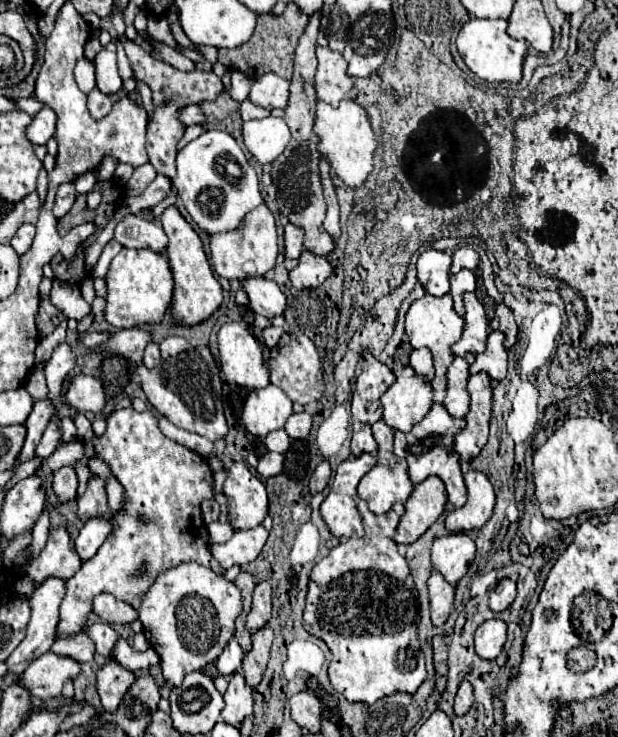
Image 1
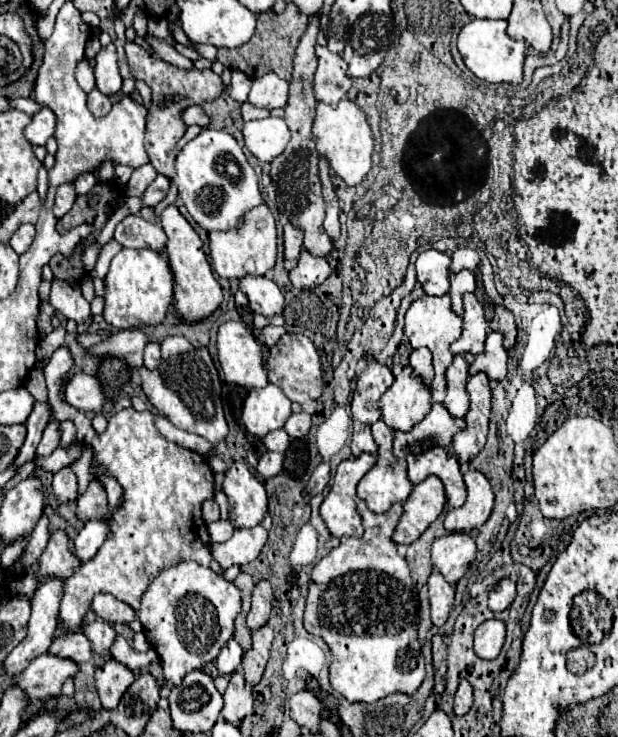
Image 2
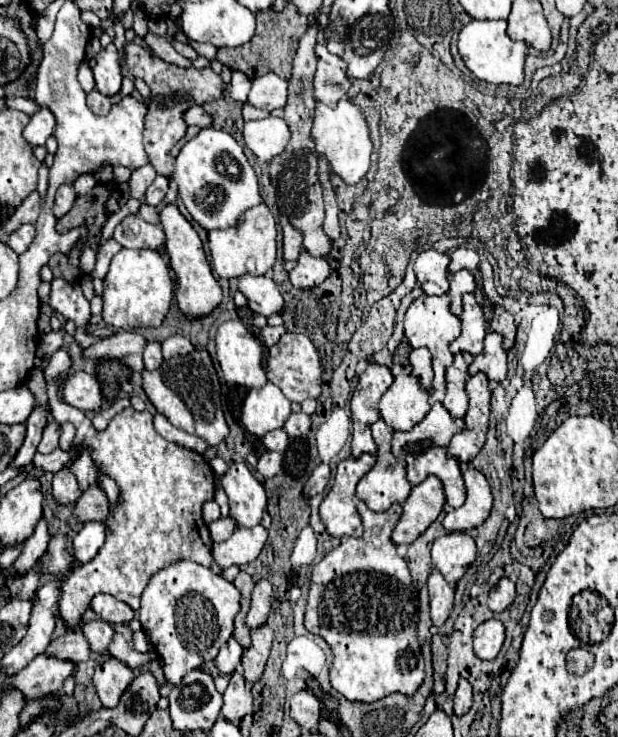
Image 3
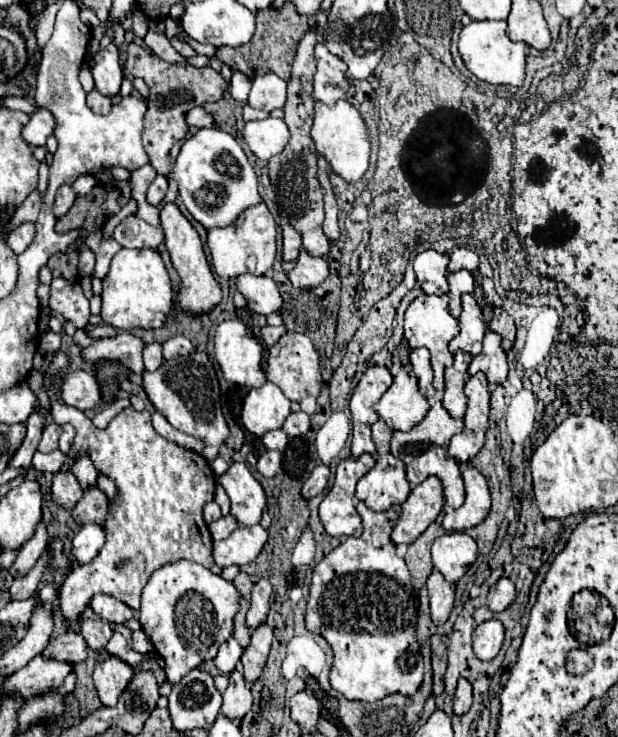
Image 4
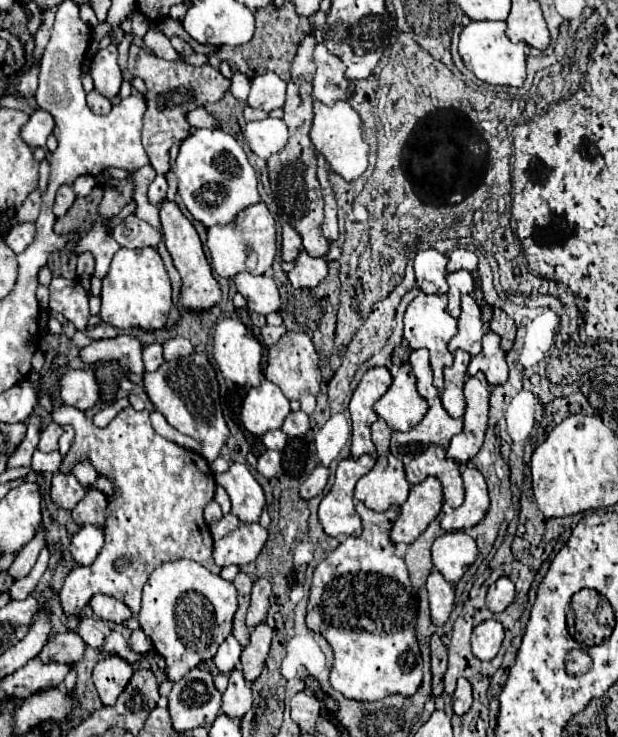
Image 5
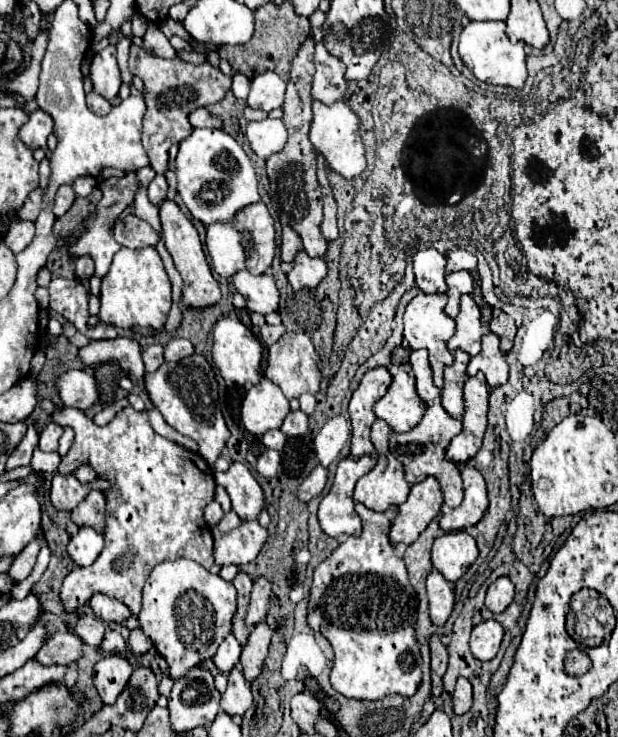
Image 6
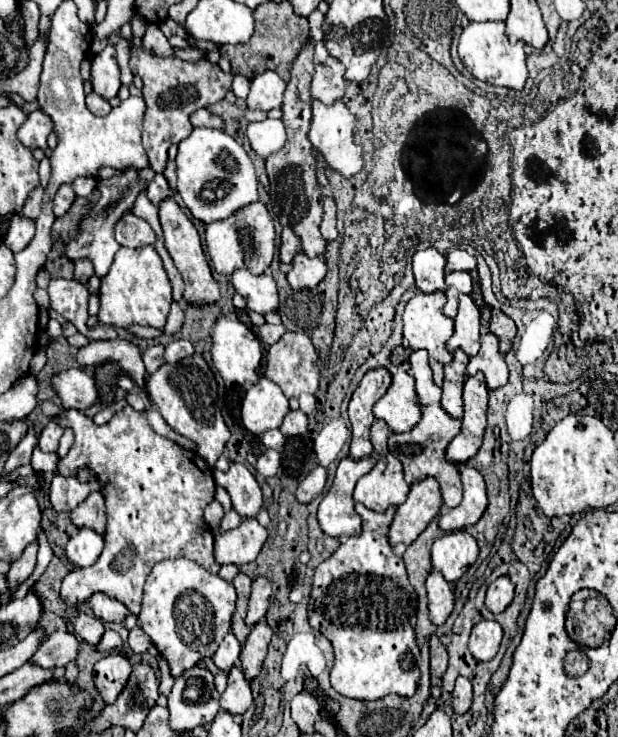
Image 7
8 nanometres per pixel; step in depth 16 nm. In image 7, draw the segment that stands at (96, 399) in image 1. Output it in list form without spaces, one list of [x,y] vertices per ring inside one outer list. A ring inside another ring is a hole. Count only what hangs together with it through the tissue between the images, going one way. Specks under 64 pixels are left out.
[[[70,368],[54,374],[50,378],[50,384],[56,390],[64,408],[74,408],[82,412],[98,398],[94,378],[80,368]]]

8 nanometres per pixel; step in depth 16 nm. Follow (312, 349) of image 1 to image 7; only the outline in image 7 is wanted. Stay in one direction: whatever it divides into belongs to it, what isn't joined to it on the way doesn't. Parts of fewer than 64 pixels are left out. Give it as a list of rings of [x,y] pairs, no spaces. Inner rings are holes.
[[[286,332],[276,344],[272,344],[268,348],[264,376],[268,380],[272,380],[274,384],[278,384],[282,388],[282,392],[286,394],[286,398],[300,396],[302,392],[314,394],[318,390],[320,370],[318,370],[318,356],[314,352],[310,338],[304,332]]]

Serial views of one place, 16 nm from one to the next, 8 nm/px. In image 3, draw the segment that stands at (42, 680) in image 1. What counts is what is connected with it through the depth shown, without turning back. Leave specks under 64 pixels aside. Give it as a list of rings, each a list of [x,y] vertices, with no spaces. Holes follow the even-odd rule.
[[[36,656],[26,668],[16,672],[6,688],[20,690],[24,698],[42,698],[46,694],[58,694],[66,676],[74,674],[76,666],[52,656]]]

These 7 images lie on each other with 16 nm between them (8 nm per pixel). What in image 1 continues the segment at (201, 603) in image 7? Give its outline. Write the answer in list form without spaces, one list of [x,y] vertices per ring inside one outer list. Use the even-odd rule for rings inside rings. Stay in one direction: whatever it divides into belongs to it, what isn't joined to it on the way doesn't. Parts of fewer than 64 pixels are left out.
[[[184,562],[174,568],[164,570],[148,588],[144,594],[142,606],[138,610],[138,620],[144,626],[144,636],[150,642],[150,646],[158,652],[162,672],[168,686],[180,686],[184,676],[196,670],[204,670],[206,664],[214,662],[222,648],[228,644],[228,640],[234,636],[234,620],[242,612],[242,600],[240,590],[228,582],[224,576],[212,572],[210,568],[204,568],[196,562]]]

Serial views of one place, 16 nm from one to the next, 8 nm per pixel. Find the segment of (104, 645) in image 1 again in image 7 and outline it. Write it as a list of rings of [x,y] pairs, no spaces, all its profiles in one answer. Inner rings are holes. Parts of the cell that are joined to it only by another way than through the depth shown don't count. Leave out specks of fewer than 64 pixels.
[[[78,612],[72,620],[74,624],[74,632],[84,640],[88,642],[90,646],[96,646],[104,634],[104,624],[92,616],[92,614],[86,614],[86,612]]]

